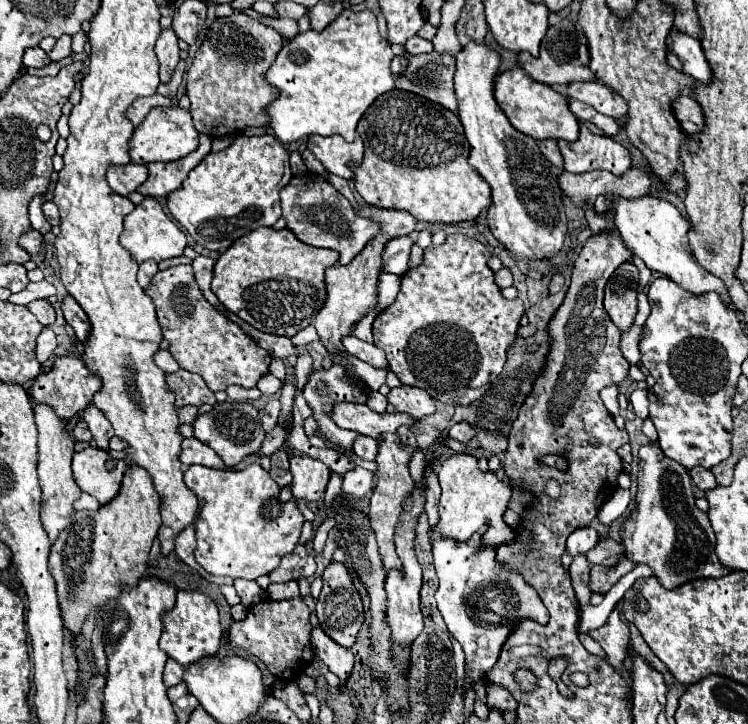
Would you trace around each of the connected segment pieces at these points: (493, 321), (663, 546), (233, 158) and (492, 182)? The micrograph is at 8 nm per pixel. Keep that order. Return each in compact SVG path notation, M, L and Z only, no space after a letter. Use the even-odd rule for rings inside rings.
M453 233L447 237L447 241L439 247L435 245L429 245L425 249L425 255L423 255L423 261L419 267L403 273L403 281L401 281L401 291L397 295L397 299L393 301L393 305L389 305L385 311L381 311L375 321L373 321L373 335L375 335L375 345L379 349L383 349L387 353L387 361L389 361L389 369L401 379L403 385L411 385L411 387L419 387L419 389L425 389L435 401L441 401L445 405L471 405L475 399L479 399L487 385L491 383L493 377L497 377L507 361L507 349L511 347L511 343L515 341L515 333L517 333L517 327L519 327L519 317L523 315L523 301L521 299L505 299L501 295L501 289L497 287L495 283L495 277L493 277L493 271L489 269L487 261L489 261L491 253L485 245L481 245L479 241L471 239L471 237L465 237L465 235L459 235L459 233Z
M657 441L639 449L635 509L623 523L621 537L629 559L635 563L647 563L665 589L679 587L699 577L721 577L731 571L725 569L715 555L713 529L707 513L695 505L687 469L665 457Z
M239 135L231 147L219 153L209 153L187 177L181 191L173 191L167 197L167 207L171 215L183 225L183 229L193 237L193 241L211 251L227 251L231 243L253 229L259 227L273 227L275 221L281 217L279 205L279 191L287 187L291 181L289 169L289 153L281 141L273 135L263 137L245 137Z
M469 41L457 55L455 93L459 99L459 119L471 145L469 163L491 187L491 207L487 223L493 235L515 257L553 257L567 233L561 189L551 163L541 155L537 141L519 133L493 97L493 79L501 65L501 55L487 43Z

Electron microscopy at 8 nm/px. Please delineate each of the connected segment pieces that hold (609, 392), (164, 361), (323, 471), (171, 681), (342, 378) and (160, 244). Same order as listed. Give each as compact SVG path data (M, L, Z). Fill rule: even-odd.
M607 387L607 389L601 391L601 399L603 399L603 403L605 403L605 407L609 409L611 415L619 415L617 395L619 395L619 389L617 387Z
M167 349L159 351L157 357L155 357L155 361L157 361L157 365L159 365L161 369L165 369L167 373L175 373L175 371L181 369L179 363L177 363L177 359L175 359L175 357L171 355L171 351L167 351Z
M289 457L293 473L293 497L303 501L319 501L327 489L331 471L325 463L303 457Z
M169 658L163 672L163 681L165 681L165 685L167 685L167 687L173 687L173 685L181 683L181 681L183 681L183 674L184 668L175 660Z
M333 363L331 367L321 367L321 369L317 369L317 371L313 371L309 375L309 379L307 379L305 387L303 387L303 397L305 397L307 405L311 407L313 417L317 419L317 425L323 431L323 435L331 443L335 443L337 447L341 447L343 451L353 453L353 443L355 443L355 439L361 433L353 433L353 431L345 431L345 429L337 427L337 423L331 419L331 411L333 411L333 405L337 405L337 403L367 403L367 391L361 385L357 385L357 381L353 381L345 373L345 369L341 365Z
M145 197L145 201L141 205L137 205L133 209L133 213L129 213L125 217L125 233L121 235L121 245L125 249L129 249L129 255L133 257L133 261L137 261L139 265L153 259L153 261L163 261L163 259L171 259L171 257L179 257L183 255L183 249L187 247L187 237L185 233L165 215L163 207L157 203L157 199Z

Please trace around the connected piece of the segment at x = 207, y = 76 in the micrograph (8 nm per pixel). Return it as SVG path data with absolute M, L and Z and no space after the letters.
M217 17L187 71L187 97L191 99L189 111L195 129L209 137L221 137L245 127L265 125L265 105L277 95L277 89L267 85L263 75L281 47L283 37L261 19L223 23L223 17Z

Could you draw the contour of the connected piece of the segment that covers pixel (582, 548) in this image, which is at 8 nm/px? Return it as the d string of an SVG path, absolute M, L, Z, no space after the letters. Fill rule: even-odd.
M591 527L575 529L567 539L567 553L571 557L587 555L587 551L591 551L597 543L599 543L599 535L595 529L591 529Z

